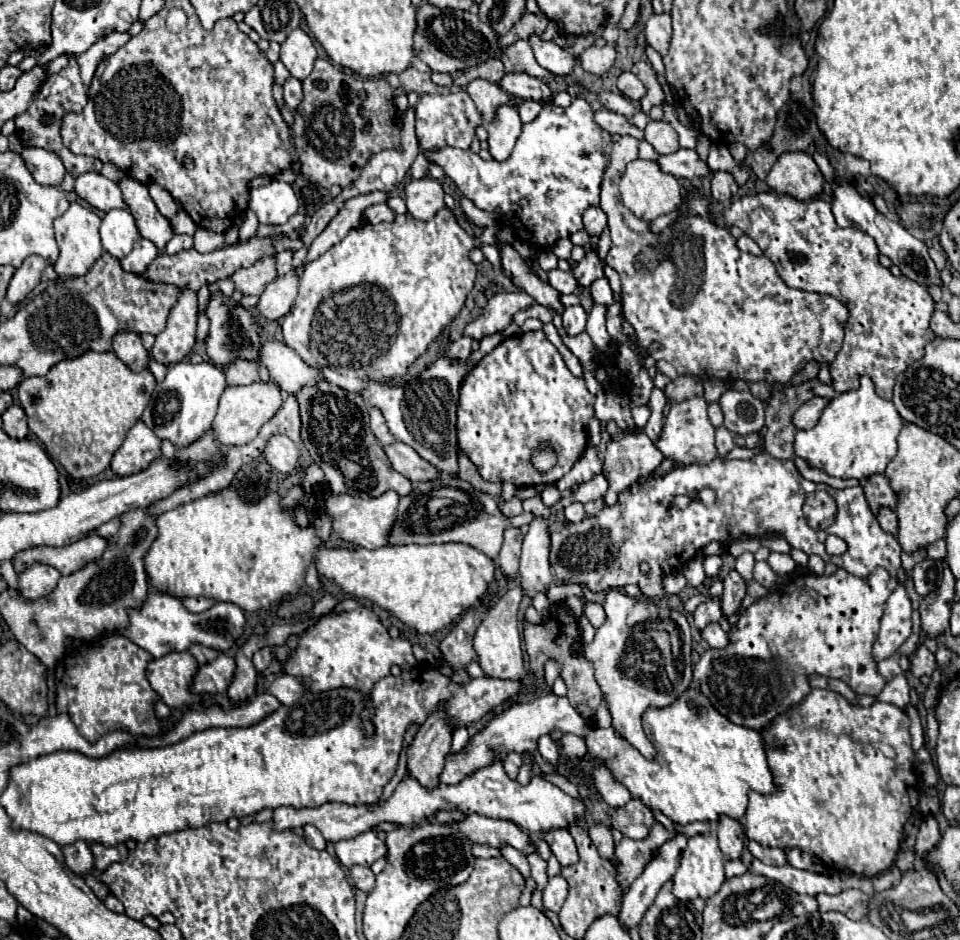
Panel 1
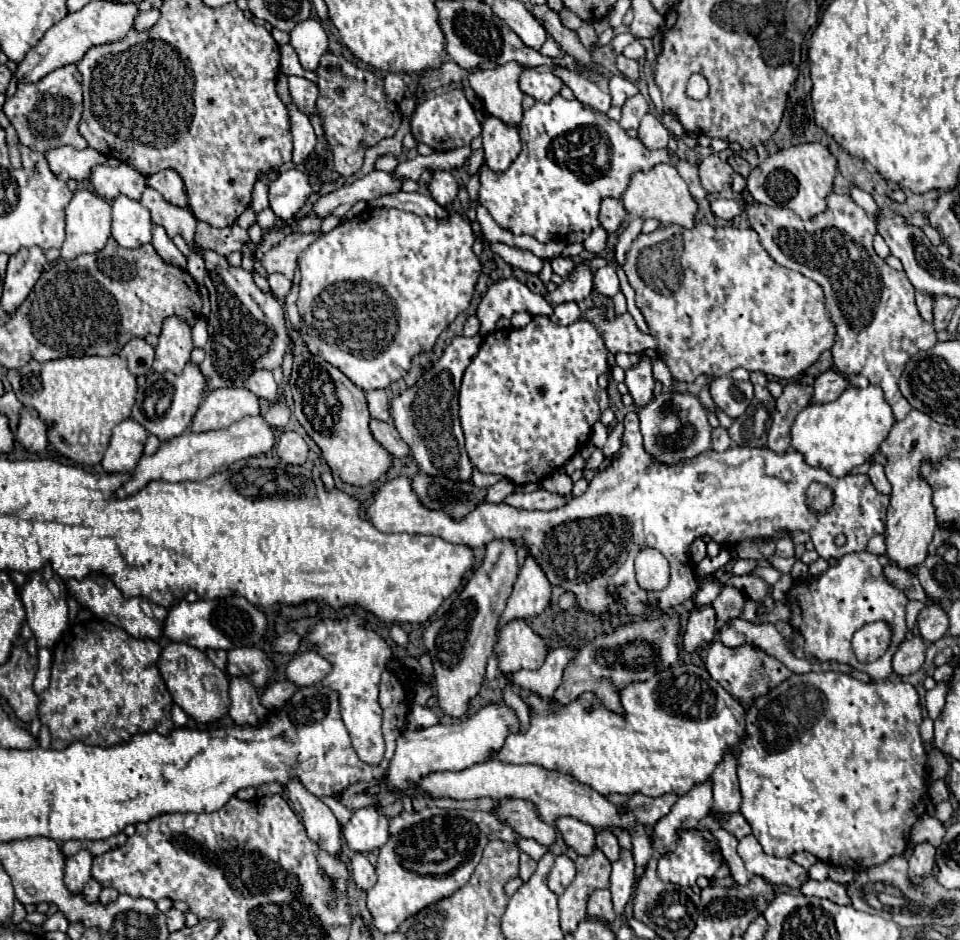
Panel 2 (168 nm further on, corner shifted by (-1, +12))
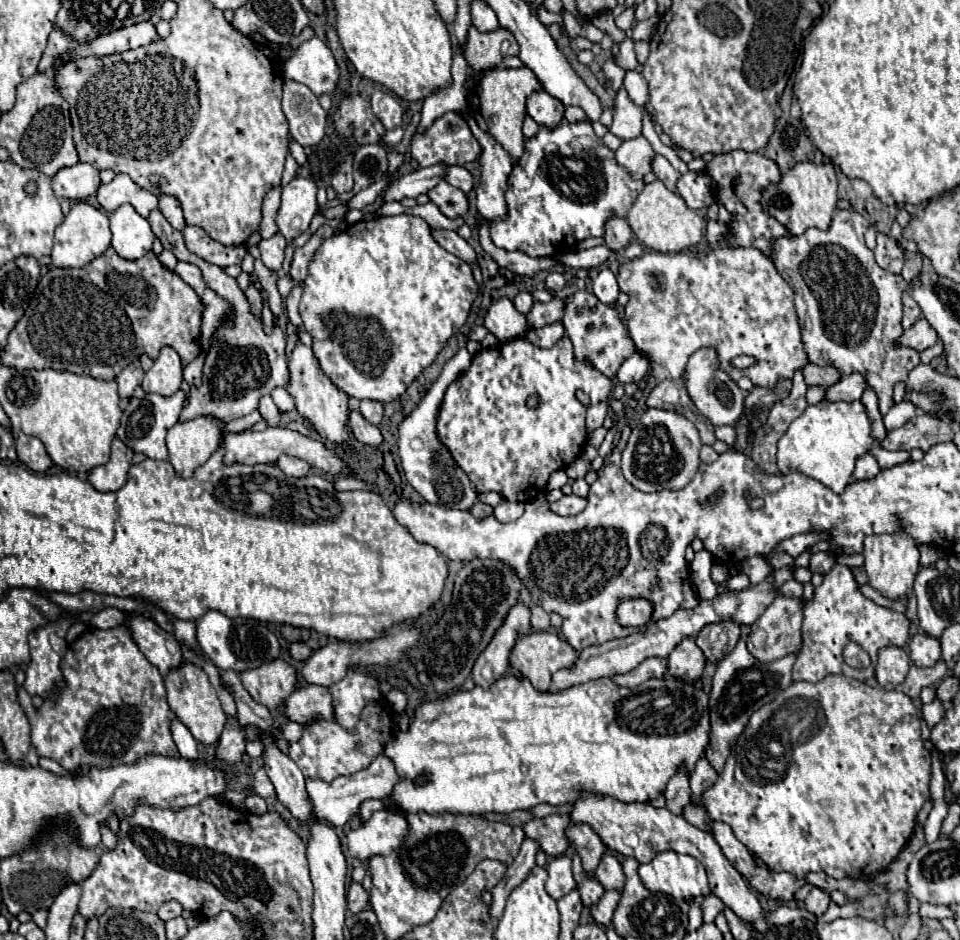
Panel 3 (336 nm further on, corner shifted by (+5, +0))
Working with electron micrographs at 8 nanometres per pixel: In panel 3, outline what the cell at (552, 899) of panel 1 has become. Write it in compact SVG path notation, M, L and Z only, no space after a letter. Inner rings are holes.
M567 856L551 858L547 864L547 872L549 872L549 878L545 882L545 890L553 900L559 900L561 896L569 894L577 886L571 874L571 860Z

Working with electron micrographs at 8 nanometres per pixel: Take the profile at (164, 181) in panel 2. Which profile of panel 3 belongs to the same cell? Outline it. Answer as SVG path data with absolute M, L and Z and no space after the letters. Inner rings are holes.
M161 194L159 196L159 210L161 214L167 218L167 222L175 228L175 230L183 230L187 224L185 224L185 218L183 218L183 210L181 210L181 204L177 198L169 196L169 194Z

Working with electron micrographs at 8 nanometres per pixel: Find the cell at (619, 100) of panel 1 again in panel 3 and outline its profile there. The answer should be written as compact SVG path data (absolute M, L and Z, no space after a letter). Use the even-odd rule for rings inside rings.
M471 24L467 42L461 46L463 56L467 64L475 72L485 72L501 64L501 58L505 56L515 56L519 52L517 42L513 40L507 52L501 52L501 42L505 42L505 32L477 32L477 28Z

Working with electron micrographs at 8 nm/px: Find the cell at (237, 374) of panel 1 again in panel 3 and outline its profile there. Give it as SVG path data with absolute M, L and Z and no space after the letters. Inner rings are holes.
M269 394L261 396L257 410L259 410L261 416L267 420L269 426L279 426L279 424L281 424L281 420L279 420L279 408L275 406L275 402L273 402L273 398L271 398Z

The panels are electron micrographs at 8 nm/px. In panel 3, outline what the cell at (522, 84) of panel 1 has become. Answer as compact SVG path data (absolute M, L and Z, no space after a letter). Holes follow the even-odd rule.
M537 90L527 98L527 114L537 124L545 124L547 128L553 128L553 124L563 118L563 112L565 106L545 90Z

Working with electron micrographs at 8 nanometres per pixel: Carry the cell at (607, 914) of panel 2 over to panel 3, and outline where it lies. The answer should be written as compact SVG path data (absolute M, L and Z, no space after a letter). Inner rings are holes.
M575 854L573 858L573 876L575 876L575 882L577 882L577 888L581 892L581 900L583 900L583 906L585 908L591 908L593 904L599 902L599 898L603 896L603 886L595 880L595 878L589 878L581 866L581 858Z

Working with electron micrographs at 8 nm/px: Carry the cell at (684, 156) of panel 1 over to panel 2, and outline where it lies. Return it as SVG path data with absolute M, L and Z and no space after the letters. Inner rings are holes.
M555 96L551 102L537 102L533 108L523 112L521 120L521 142L523 148L517 160L507 172L495 174L487 166L481 170L479 202L485 204L493 220L517 236L527 234L539 242L565 240L571 232L591 232L599 224L599 204L603 198L621 198L627 184L635 172L647 172L661 162L669 162L673 156L667 150L647 150L637 138L629 138L617 122L609 120L605 114L587 108L579 100L565 100Z

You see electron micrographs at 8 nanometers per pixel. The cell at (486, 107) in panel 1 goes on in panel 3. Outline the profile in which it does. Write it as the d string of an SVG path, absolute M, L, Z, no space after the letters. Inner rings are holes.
M527 66L517 68L517 70L494 68L483 74L470 104L472 110L470 114L479 127L487 130L511 154L513 162L517 162L521 158L521 152L523 152L525 138L521 132L521 124L525 118L525 100L535 90L541 90L541 84Z

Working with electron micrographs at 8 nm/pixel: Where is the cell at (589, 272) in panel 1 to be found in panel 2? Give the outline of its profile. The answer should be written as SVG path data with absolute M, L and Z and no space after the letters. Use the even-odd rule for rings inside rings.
M581 262L573 270L573 274L561 286L557 286L557 290L553 290L551 294L545 294L545 300L551 306L563 304L563 302L583 302L585 298L591 296L591 292L593 292L593 274L587 268L587 262Z

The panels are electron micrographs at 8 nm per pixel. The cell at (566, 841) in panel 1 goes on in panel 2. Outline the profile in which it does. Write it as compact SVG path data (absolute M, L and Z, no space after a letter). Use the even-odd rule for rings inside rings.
M563 816L555 822L557 830L561 832L563 840L567 846L571 846L577 854L581 856L589 856L593 850L595 850L595 828L577 820L577 818L571 818L571 816Z

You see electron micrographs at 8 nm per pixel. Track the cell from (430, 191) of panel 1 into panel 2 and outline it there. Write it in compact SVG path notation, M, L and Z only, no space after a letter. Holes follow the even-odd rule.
M435 172L435 178L431 180L429 190L431 190L435 202L445 206L445 204L451 204L457 198L459 184L453 178L453 174L449 174L449 172Z

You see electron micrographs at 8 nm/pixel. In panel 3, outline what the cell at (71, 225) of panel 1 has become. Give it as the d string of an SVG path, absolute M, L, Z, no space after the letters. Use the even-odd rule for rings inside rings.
M75 202L65 216L65 222L61 228L55 232L55 246L51 252L53 266L57 268L83 268L97 256L105 254L105 250L111 244L111 230L109 230L109 220L107 214L99 208L93 208L87 202Z

